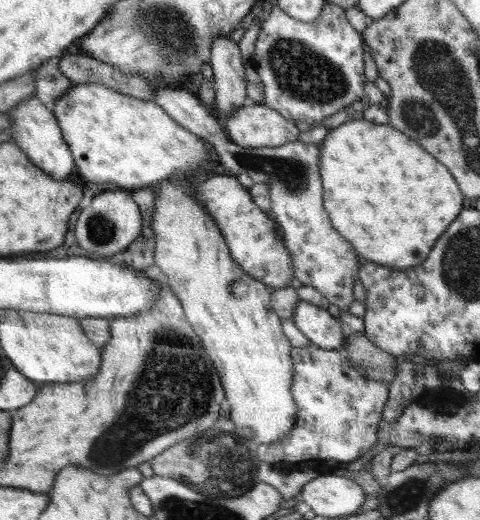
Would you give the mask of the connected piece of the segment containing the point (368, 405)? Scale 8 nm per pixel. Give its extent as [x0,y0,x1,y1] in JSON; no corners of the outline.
[255,343,389,469]

